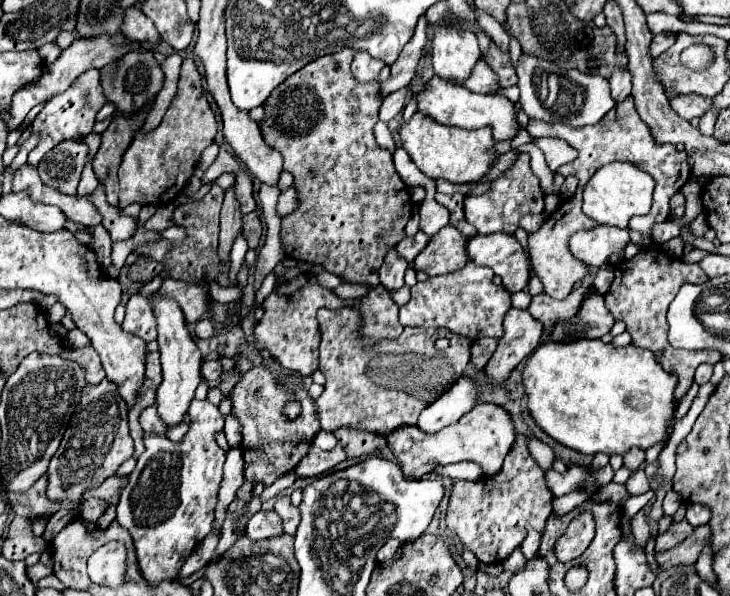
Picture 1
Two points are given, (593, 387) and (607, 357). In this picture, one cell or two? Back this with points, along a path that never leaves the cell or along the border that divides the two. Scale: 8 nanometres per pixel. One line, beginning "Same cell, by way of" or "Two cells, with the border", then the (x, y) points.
Same cell, by way of (603, 377)

